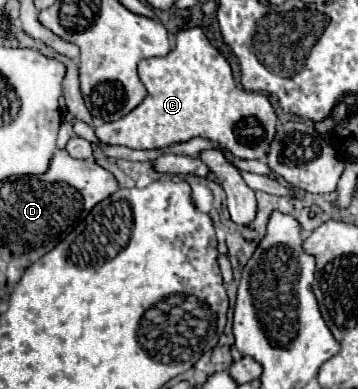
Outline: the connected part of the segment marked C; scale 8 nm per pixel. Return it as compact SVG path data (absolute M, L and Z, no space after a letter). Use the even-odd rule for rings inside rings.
M200 27L180 29L176 35L176 47L166 57L144 59L138 65L142 83L148 89L146 99L128 115L118 121L96 127L96 137L108 145L124 145L130 149L164 149L174 143L184 143L192 137L204 137L226 147L238 159L266 159L268 147L276 137L276 113L262 93L248 93L236 87L228 61L210 45Z

